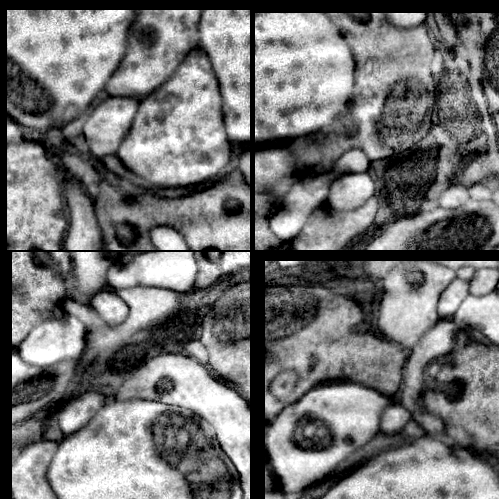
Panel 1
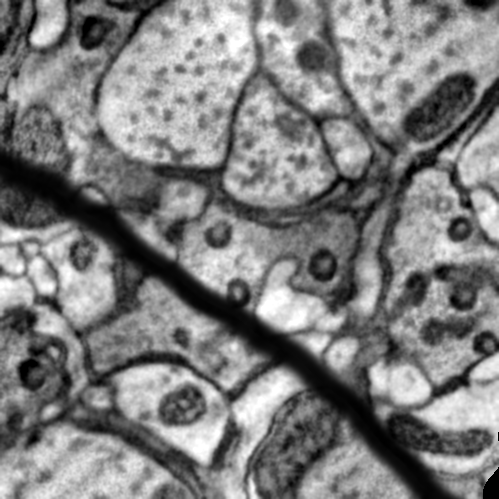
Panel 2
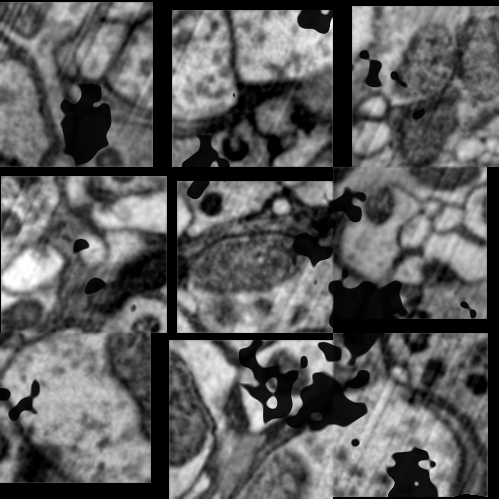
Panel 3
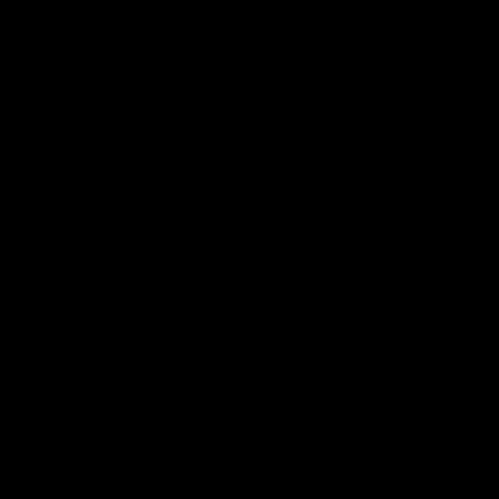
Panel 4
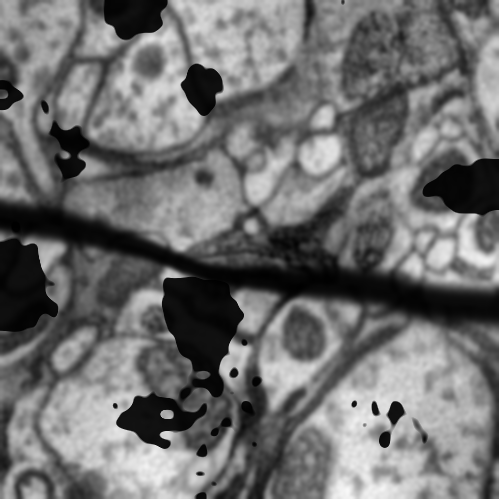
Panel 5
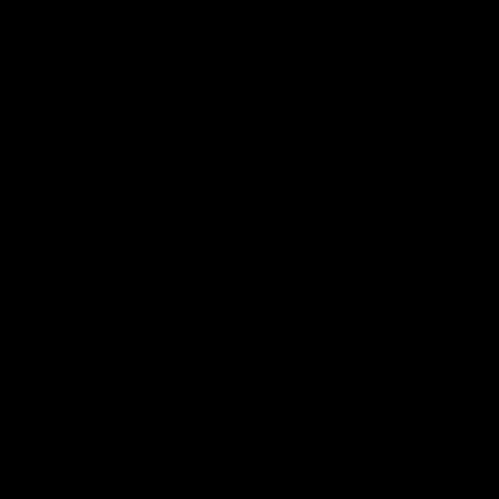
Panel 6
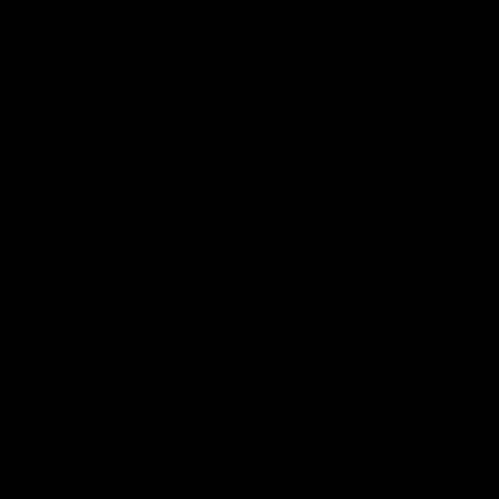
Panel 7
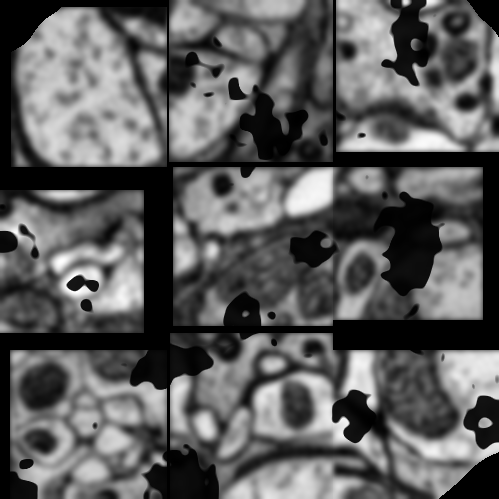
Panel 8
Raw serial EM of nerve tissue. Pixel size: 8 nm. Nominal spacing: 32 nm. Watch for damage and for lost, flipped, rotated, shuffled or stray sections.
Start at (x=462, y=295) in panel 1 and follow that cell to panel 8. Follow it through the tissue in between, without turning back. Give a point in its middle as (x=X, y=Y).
(x=126, y=413)

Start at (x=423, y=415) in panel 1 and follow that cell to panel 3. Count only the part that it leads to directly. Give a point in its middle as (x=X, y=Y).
(x=398, y=373)

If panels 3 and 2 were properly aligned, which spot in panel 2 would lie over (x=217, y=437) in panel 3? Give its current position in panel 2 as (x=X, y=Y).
(x=243, y=476)

